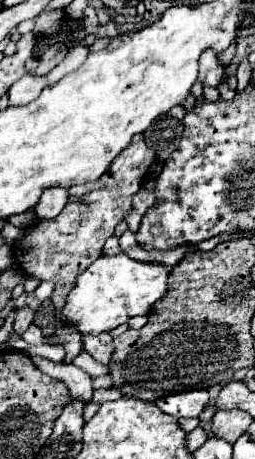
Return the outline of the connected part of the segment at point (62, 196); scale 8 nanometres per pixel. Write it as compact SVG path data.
M47 188L39 200L39 204L35 206L35 214L37 218L49 220L55 218L63 206L67 204L67 190L65 188Z

